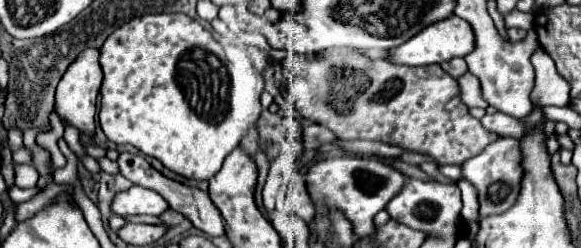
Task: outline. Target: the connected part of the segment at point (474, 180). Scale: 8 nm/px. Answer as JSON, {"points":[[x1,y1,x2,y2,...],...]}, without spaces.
{"points":[[504,137,492,145,488,145,480,155,464,161,462,165,462,177,470,181,478,191,478,203,480,203,480,217,490,217,496,213,504,213,512,207,520,193,520,179,522,179,522,167,520,167,520,143,514,137]]}

